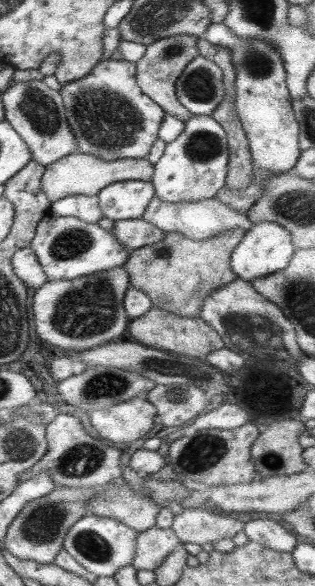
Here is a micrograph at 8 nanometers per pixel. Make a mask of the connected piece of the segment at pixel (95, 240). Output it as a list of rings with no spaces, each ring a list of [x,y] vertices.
[[[51,211],[38,221],[30,248],[34,250],[44,268],[48,281],[74,279],[108,268],[124,266],[130,256],[130,251],[97,223],[88,223],[72,216],[62,217]]]

